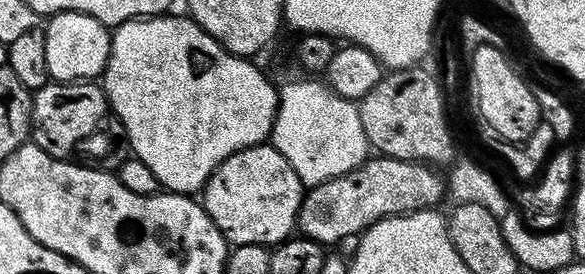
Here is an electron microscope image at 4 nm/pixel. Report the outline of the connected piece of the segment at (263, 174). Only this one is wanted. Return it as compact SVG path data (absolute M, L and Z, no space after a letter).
M265 142L240 149L224 160L208 177L200 192L200 202L227 244L277 245L295 234L303 194L304 185L296 169L288 165L284 153Z

